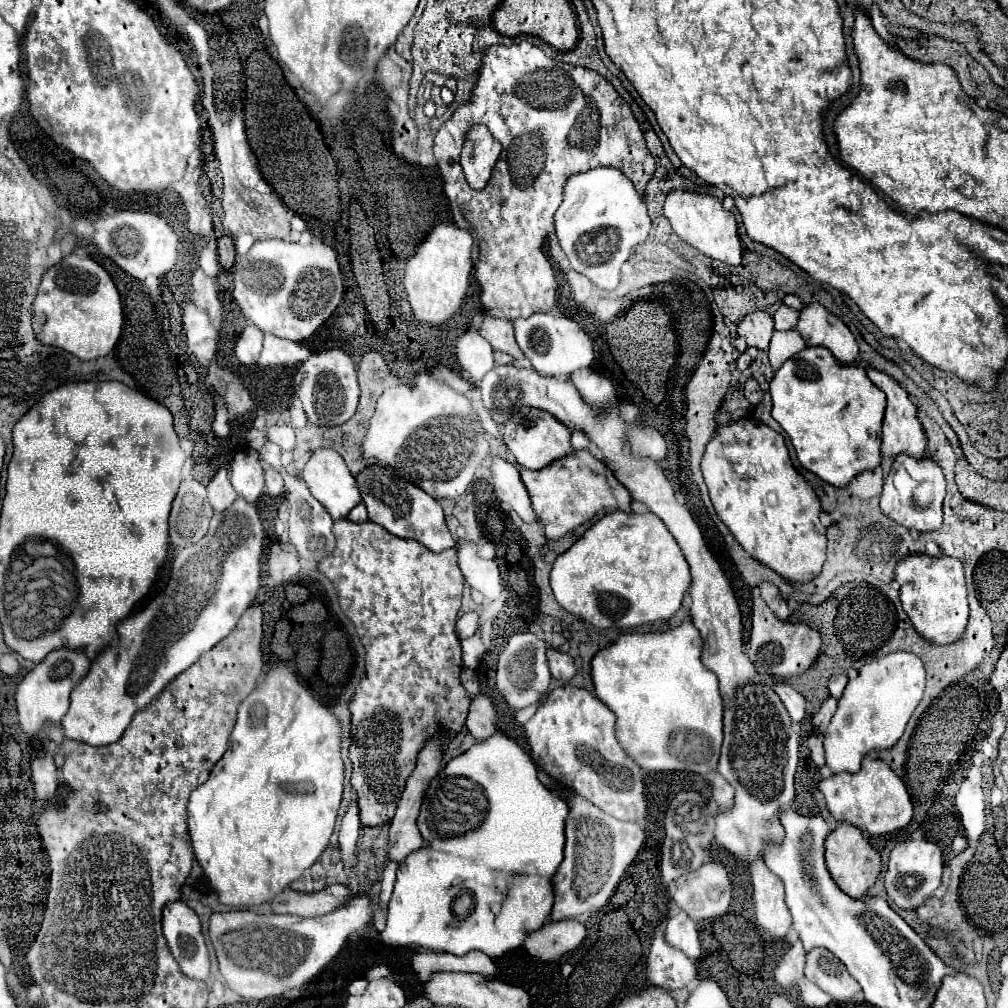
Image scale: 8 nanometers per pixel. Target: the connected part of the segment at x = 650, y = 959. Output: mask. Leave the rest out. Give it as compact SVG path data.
M659 930L647 956L647 982L665 990L681 990L697 978L695 964L679 950L671 950Z

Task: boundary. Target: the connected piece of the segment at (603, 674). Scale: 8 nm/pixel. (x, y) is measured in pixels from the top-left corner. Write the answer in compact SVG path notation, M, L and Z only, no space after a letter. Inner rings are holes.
M687 616L677 628L657 634L619 634L615 642L599 650L591 660L591 680L593 694L617 716L615 734L623 750L647 772L665 770L687 770L697 774L707 774L717 768L719 748L723 742L723 704L717 688L717 678L701 664L703 638L693 626L691 616ZM671 732L687 732L683 748L671 752ZM639 744L659 744L659 758L639 760Z

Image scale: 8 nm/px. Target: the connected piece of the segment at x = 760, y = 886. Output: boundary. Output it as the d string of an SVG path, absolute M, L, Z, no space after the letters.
M759 858L751 864L751 884L757 924L783 940L791 926L791 912L783 900L783 882Z

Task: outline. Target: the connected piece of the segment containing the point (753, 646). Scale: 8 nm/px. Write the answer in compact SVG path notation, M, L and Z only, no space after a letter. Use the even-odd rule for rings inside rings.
M757 598L753 602L753 628L751 628L751 636L749 636L747 656L759 672L775 676L775 678L799 676L815 662L815 658L819 654L819 648L821 648L821 638L807 624L781 622L767 608L767 604L763 604L761 598Z

